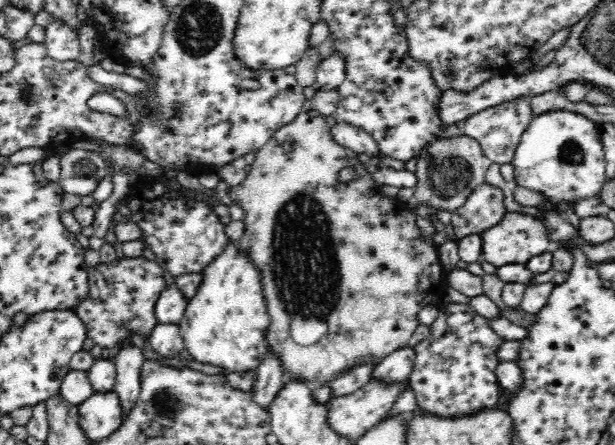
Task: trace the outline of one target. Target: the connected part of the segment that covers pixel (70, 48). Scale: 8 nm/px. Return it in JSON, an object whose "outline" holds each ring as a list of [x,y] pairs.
{"outline":[[[55,20],[46,27],[44,44],[47,56],[59,62],[75,62],[80,55],[80,43],[77,34],[66,23]]]}

